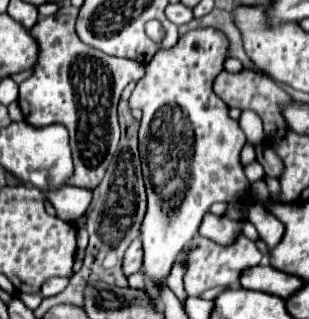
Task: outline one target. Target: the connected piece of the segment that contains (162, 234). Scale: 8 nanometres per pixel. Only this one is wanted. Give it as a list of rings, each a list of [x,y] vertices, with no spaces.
[[[219,28],[191,30],[171,50],[157,50],[129,98],[129,108],[141,108],[143,112],[139,152],[149,206],[141,234],[145,252],[143,272],[151,282],[145,290],[151,298],[157,298],[151,286],[165,282],[181,248],[195,238],[209,206],[239,200],[251,186],[239,160],[245,134],[229,116],[227,104],[213,92],[213,80],[223,70],[227,58],[227,34]]]

